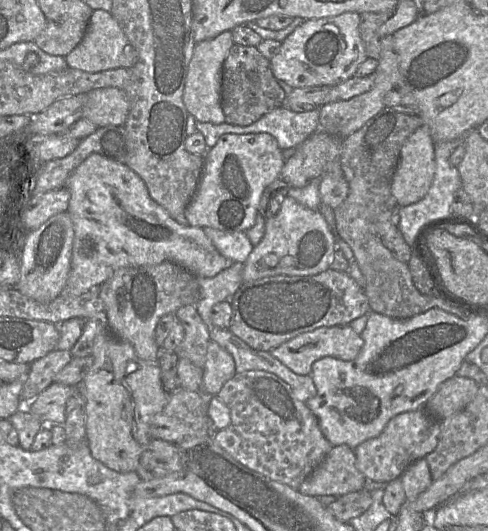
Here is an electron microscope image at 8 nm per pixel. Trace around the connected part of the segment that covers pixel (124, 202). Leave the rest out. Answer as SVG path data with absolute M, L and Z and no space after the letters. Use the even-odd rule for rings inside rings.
M93 153L71 173L63 187L70 192L67 212L74 228L71 269L60 293L64 296L79 296L92 286L100 286L117 269L124 267L157 265L171 261L197 277L214 277L233 263L218 252L201 227L182 225L172 218L150 197L144 181L126 164Z

